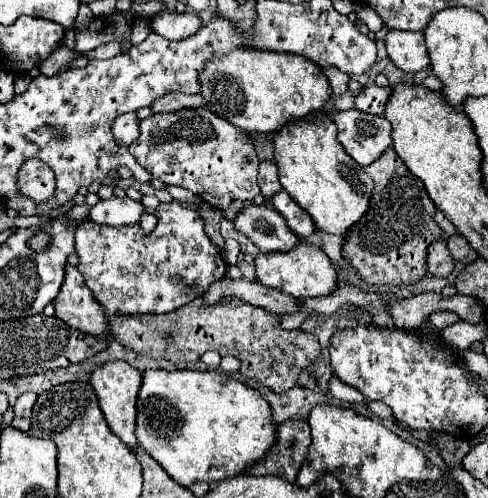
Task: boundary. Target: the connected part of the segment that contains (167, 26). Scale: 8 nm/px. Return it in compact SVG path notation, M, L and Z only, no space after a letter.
M160 13L152 21L152 29L166 39L186 39L202 27L202 19L196 13Z

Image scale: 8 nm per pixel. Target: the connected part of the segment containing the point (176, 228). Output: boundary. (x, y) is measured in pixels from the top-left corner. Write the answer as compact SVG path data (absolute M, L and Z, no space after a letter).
M178 201L164 203L164 217L160 217L160 225L152 233L144 233L138 223L128 227L106 227L92 221L82 221L76 229L76 253L80 255L80 273L84 275L92 297L104 307L104 313L110 317L170 313L196 299L196 295L202 295L208 285L216 281L216 275L218 279L224 277L228 267L220 259L218 247L206 237L202 217Z

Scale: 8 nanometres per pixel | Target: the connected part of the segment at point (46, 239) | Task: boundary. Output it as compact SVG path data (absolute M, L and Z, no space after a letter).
M40 230L38 233L34 233L34 237L28 241L28 245L30 245L34 251L44 251L49 247L50 240L50 236Z

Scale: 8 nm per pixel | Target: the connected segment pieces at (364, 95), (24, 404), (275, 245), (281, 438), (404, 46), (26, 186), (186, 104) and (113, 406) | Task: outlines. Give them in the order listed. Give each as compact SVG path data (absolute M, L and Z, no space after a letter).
M366 87L358 97L356 97L356 109L372 115L384 115L384 107L388 103L392 89L390 87Z
M26 393L26 395L22 395L18 401L16 401L16 405L14 405L14 413L16 415L22 415L22 417L30 417L30 411L32 411L32 405L34 405L34 401L36 401L36 393Z
M246 205L234 219L234 229L244 233L262 253L288 251L298 243L284 217L264 205Z
M290 419L278 425L278 443L270 449L270 453L254 463L248 473L250 475L278 475L286 481L294 481L310 445L310 425L308 421Z
M390 29L384 43L386 43L388 57L398 69L406 73L428 69L430 61L428 61L422 33L406 33L406 31Z
M28 159L18 177L18 189L22 195L34 199L36 203L44 203L54 195L54 173L38 159Z
M168 93L152 103L154 113L174 113L180 109L198 109L204 107L204 99L200 95L184 95L184 93Z
M124 361L104 363L92 373L92 387L96 391L96 397L98 397L98 403L100 403L100 409L104 413L108 427L132 451L138 449L138 439L134 437L134 429L136 429L136 401L138 401L140 385L142 385L142 373Z

